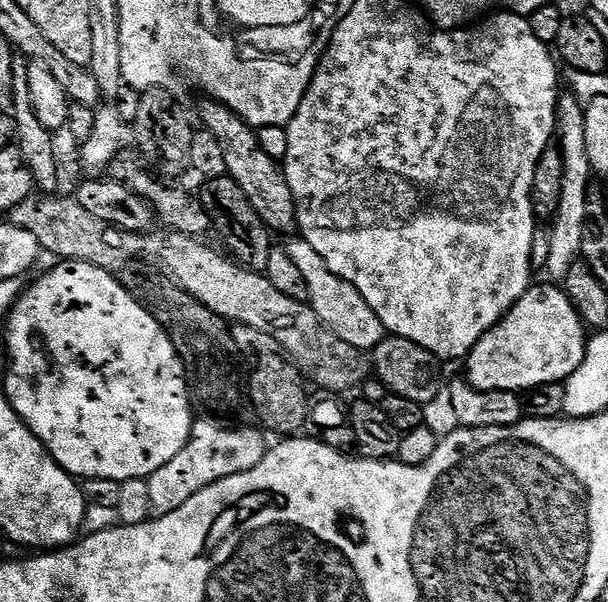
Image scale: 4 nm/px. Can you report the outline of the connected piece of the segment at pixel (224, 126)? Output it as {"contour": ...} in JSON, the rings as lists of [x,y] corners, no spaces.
{"contour":[[[205,101],[201,107],[200,126],[219,137],[219,145],[223,149],[227,175],[247,193],[247,201],[251,201],[251,209],[259,213],[270,232],[293,231],[297,226],[297,206],[291,193],[291,185],[287,185],[282,164],[278,160],[267,157],[257,140],[257,131],[244,123],[231,109],[222,103]]]}

